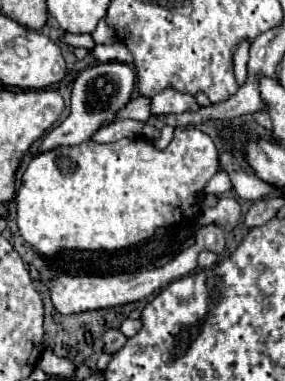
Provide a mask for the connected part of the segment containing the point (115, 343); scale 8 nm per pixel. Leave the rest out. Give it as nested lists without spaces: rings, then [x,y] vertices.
[[[111,327],[111,329],[107,329],[107,331],[103,333],[103,341],[105,341],[105,351],[115,353],[115,351],[119,351],[119,349],[125,345],[127,337],[121,333],[119,327]]]

